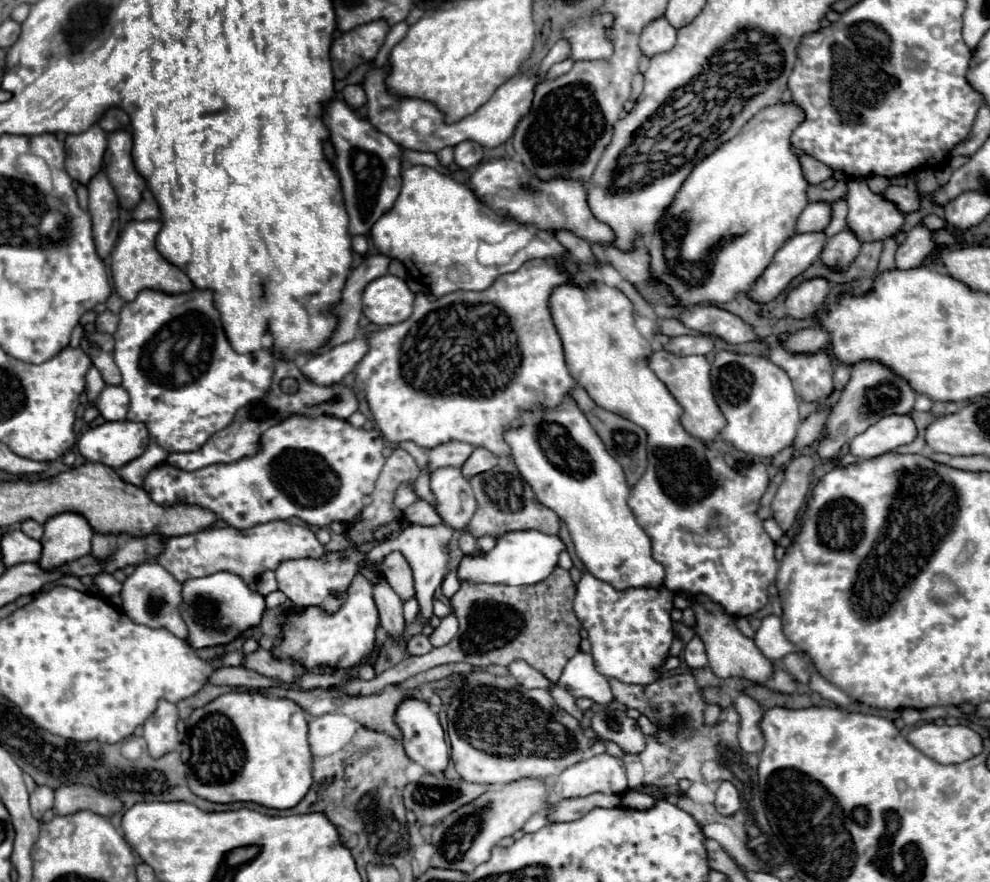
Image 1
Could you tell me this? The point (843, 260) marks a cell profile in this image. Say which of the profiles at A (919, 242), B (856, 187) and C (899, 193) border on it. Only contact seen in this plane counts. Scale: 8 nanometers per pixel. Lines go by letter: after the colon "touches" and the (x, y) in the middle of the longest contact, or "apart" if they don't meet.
A: apart
B: touches (855, 233)
C: apart

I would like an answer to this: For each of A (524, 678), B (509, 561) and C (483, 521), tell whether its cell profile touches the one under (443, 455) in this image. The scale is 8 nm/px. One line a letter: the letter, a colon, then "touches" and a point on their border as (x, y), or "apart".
A: apart
B: apart
C: apart

